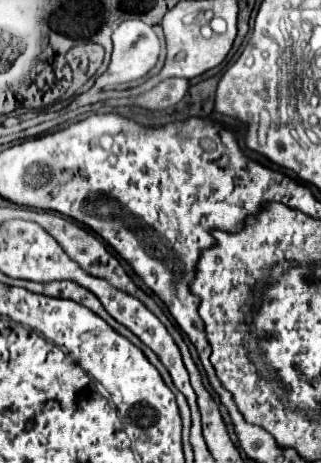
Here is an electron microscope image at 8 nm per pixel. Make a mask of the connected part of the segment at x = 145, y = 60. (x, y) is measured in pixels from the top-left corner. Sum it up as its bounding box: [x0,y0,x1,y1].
[95,20,159,90]

